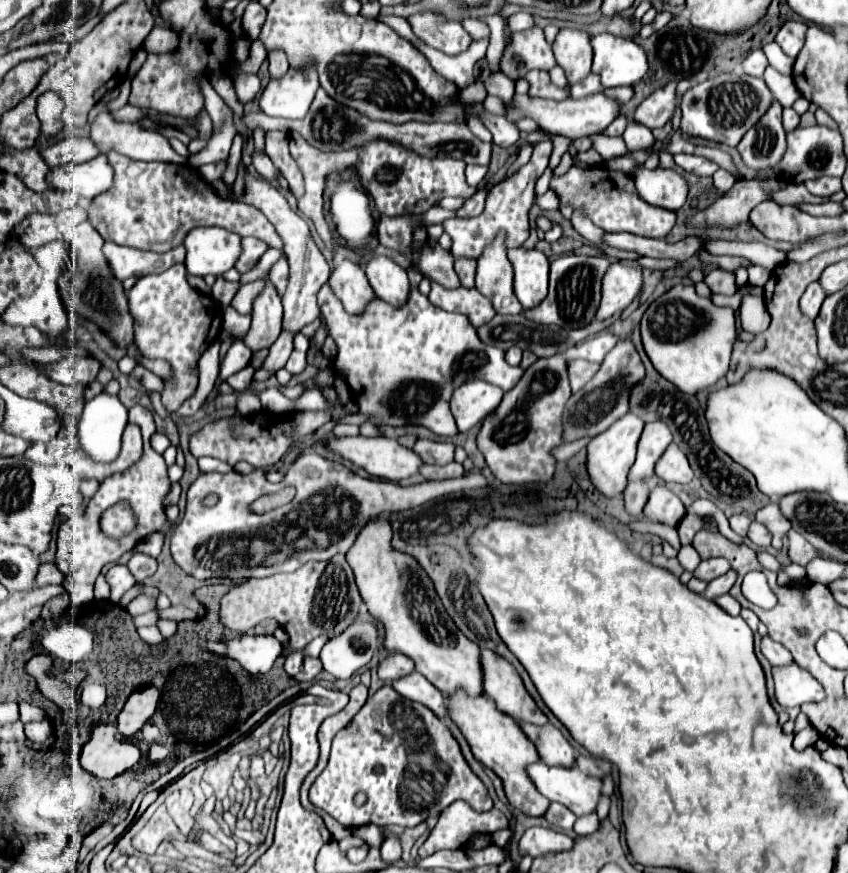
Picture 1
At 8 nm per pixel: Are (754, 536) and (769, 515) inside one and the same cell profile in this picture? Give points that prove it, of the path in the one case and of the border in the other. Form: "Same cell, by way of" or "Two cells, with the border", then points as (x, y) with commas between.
Two cells, with the border (754, 518), (761, 525), (764, 525), (772, 533), (771, 548)

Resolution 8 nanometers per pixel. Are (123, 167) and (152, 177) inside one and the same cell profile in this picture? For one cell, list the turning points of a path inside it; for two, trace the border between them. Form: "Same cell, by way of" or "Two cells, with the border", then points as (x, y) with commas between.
Same cell, by way of (120, 175), (130, 194), (153, 181)

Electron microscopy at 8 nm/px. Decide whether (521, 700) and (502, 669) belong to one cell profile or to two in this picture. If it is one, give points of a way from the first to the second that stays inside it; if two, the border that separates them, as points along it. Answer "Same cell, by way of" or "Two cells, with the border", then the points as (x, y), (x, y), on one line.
Same cell, by way of (504, 688)

